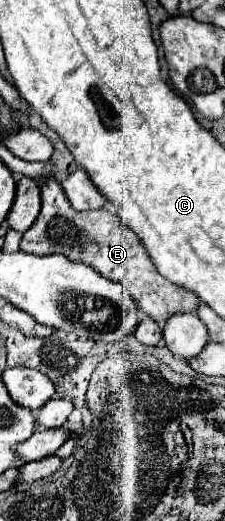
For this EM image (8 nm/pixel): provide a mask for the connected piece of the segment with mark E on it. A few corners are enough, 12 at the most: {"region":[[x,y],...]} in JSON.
{"region":[[52,176],[22,252],[64,254],[122,284],[164,326],[196,312],[108,208],[76,212]]}

